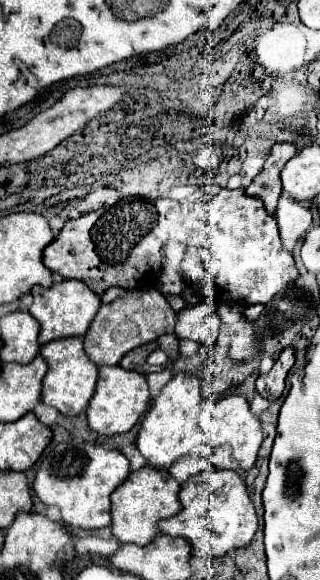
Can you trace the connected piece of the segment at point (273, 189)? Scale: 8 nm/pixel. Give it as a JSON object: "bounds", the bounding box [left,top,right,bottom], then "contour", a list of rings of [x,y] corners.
{"bounds":[245,143,297,215],"contour":[[[275,143],[271,153],[265,159],[263,171],[253,179],[253,183],[245,189],[249,197],[259,197],[265,205],[265,209],[273,215],[277,207],[277,199],[281,193],[281,179],[279,173],[289,157],[293,157],[297,149],[291,143]]]}

